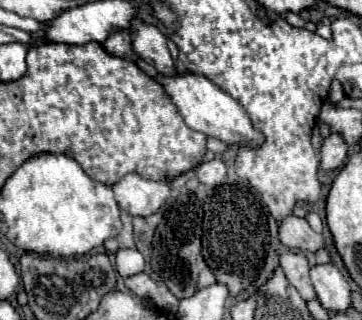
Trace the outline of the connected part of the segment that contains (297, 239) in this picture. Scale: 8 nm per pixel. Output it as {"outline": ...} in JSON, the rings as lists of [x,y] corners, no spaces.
{"outline":[[[289,214],[285,216],[285,220],[279,222],[279,240],[287,248],[293,248],[293,250],[299,248],[299,250],[309,250],[309,252],[315,252],[317,248],[325,244],[323,236],[313,232],[307,220],[295,214]]]}

